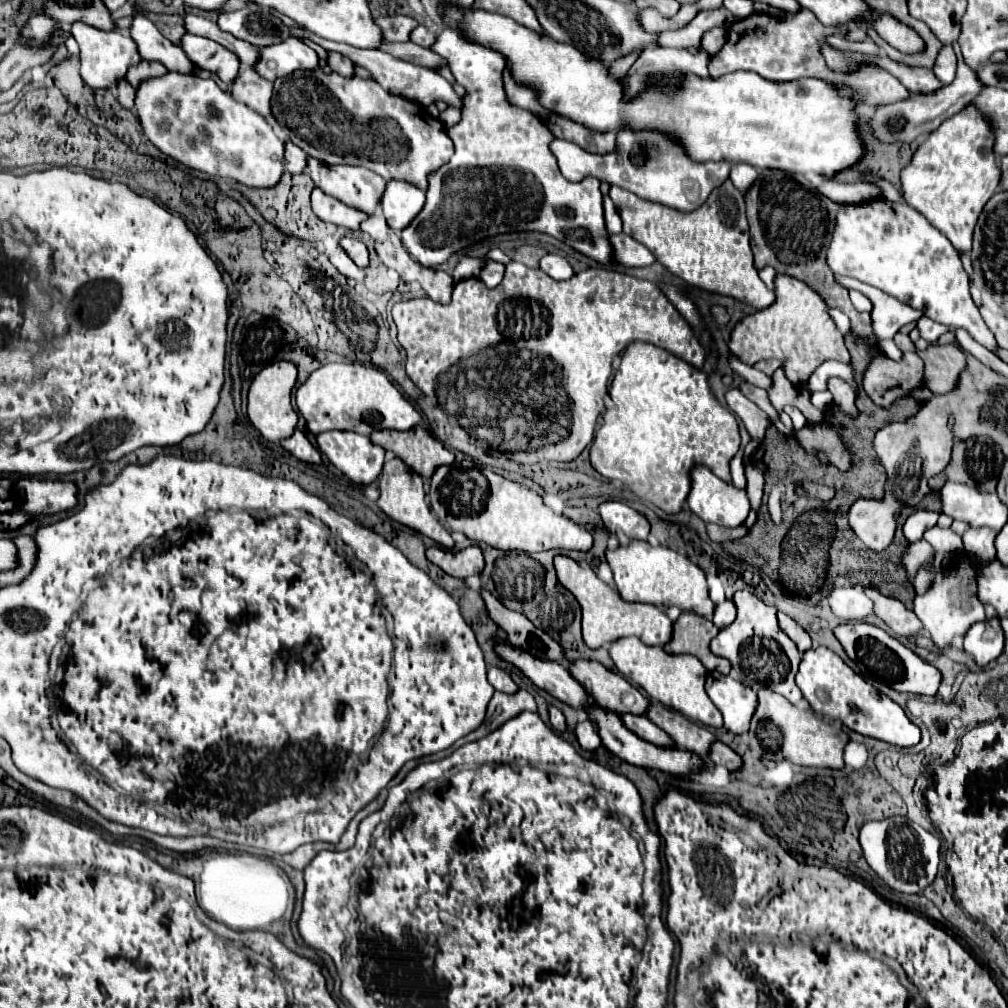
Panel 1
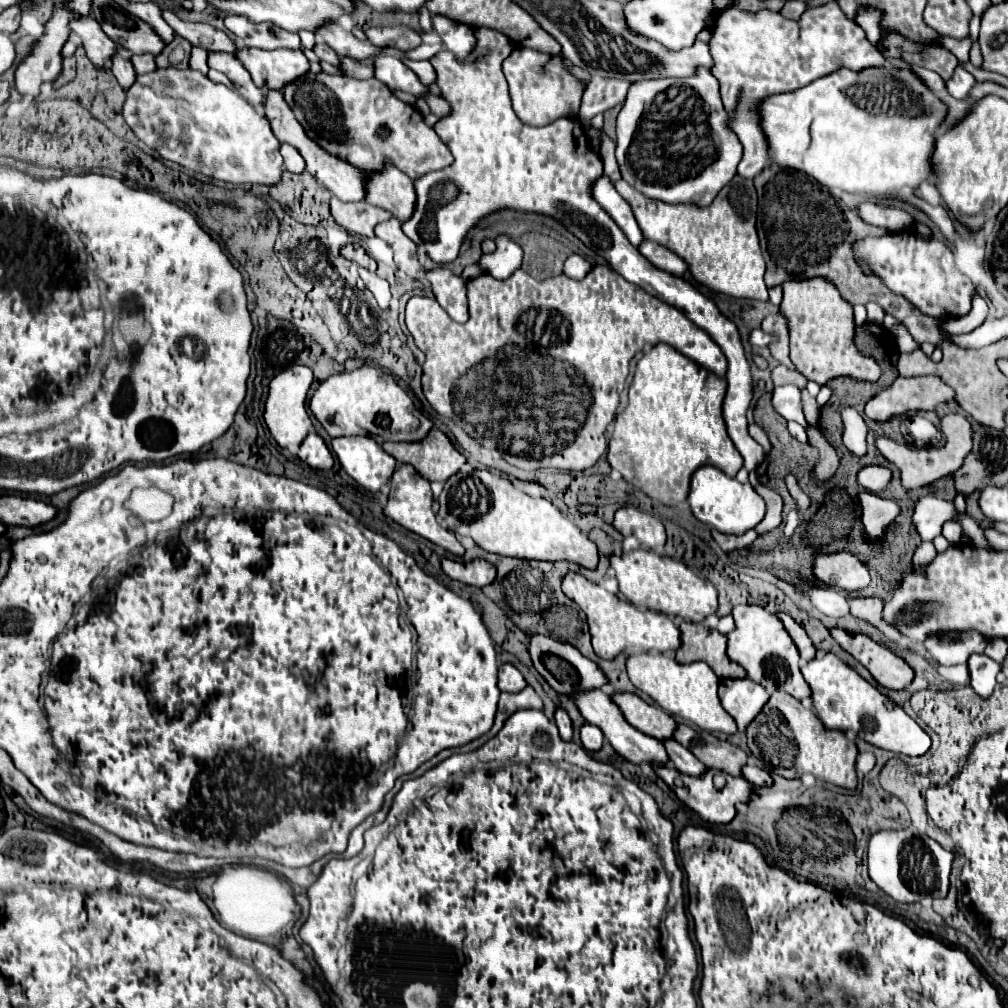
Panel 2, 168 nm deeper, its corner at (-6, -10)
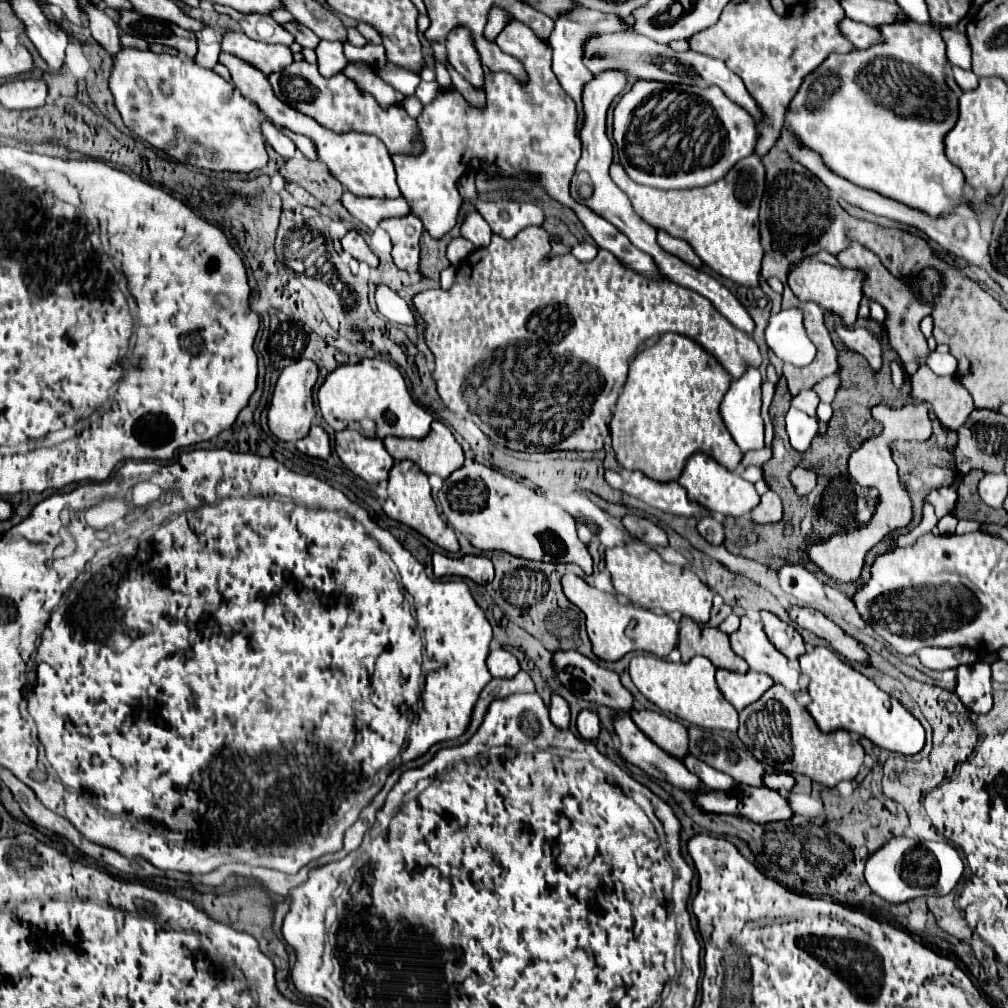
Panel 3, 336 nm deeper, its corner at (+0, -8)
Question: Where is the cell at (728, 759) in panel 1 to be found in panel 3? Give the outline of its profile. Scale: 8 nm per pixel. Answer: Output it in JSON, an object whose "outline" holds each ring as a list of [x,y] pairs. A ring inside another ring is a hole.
{"outline":[[[764,774],[762,782],[772,790],[790,790],[794,786],[794,778],[790,774]]]}

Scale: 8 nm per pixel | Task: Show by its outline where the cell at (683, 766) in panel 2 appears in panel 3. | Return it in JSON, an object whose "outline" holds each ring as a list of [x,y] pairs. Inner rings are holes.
{"outline":[[[690,754],[684,756],[682,762],[684,762],[684,766],[686,766],[692,774],[696,774],[696,776],[702,780],[702,784],[704,784],[706,788],[710,788],[710,790],[734,790],[734,786],[738,786],[730,776],[714,770],[712,766],[708,766],[706,762],[702,762],[702,760],[698,760],[698,758],[690,756]]]}

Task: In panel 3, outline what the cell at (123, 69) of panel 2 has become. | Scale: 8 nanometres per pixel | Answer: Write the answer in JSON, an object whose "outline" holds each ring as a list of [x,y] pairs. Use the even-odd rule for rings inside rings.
{"outline":[[[88,2],[86,4],[80,4],[80,6],[82,6],[84,14],[86,14],[86,20],[88,20],[88,28],[90,28],[92,38],[114,58],[122,50],[118,26],[98,6],[92,6]]]}

